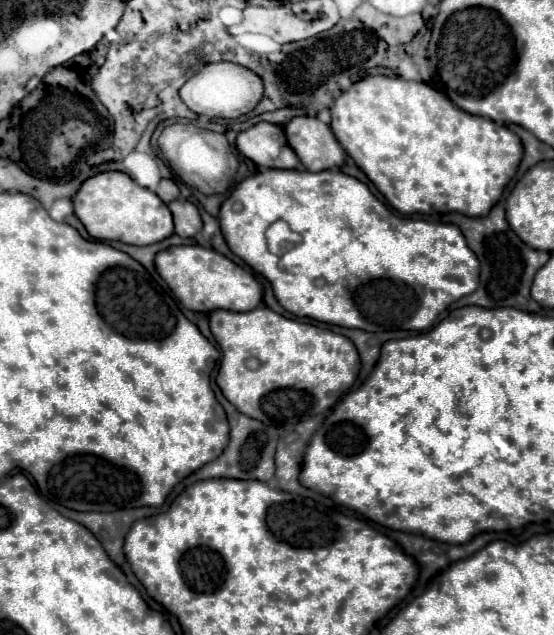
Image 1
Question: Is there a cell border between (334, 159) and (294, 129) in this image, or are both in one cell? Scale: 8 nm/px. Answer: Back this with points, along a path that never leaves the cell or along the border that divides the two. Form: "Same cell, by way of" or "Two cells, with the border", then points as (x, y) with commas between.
Same cell, by way of (313, 141), (304, 124)

